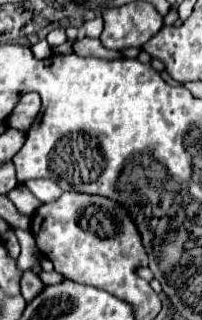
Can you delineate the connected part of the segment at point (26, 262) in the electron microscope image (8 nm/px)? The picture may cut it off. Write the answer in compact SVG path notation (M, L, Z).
M16 230L16 236L18 236L20 246L22 246L22 252L20 252L20 256L18 256L17 259L17 266L20 266L22 270L32 270L32 268L40 262L42 254L40 254L38 248L34 246L34 238L32 238L28 232Z

